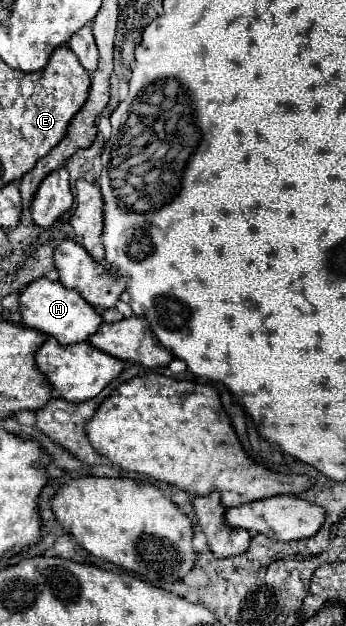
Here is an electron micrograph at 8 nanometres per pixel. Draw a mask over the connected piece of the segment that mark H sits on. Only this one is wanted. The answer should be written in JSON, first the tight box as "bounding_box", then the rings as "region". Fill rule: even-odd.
{"bounding_box":[18,277,102,345],"region":[[[40,277],[32,281],[18,297],[20,303],[20,315],[22,315],[22,325],[36,329],[48,337],[54,337],[62,345],[70,343],[80,343],[86,341],[92,333],[102,323],[102,317],[94,311],[92,305],[88,305],[78,291],[64,289],[58,281],[50,281],[46,277]]]}

